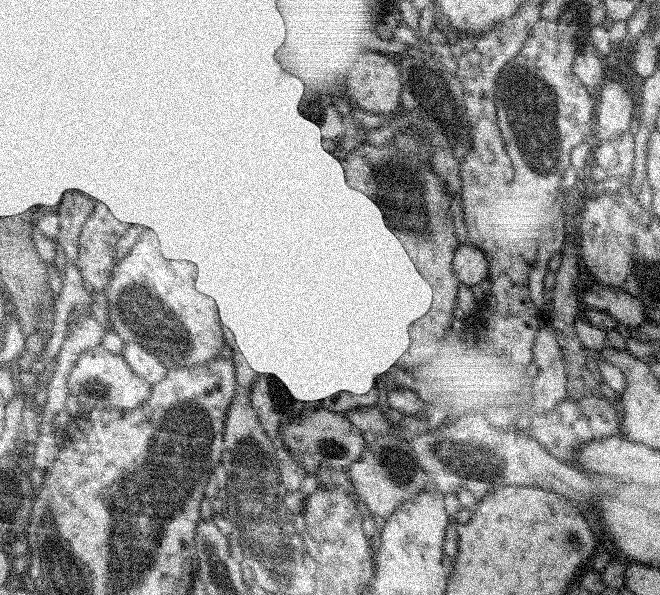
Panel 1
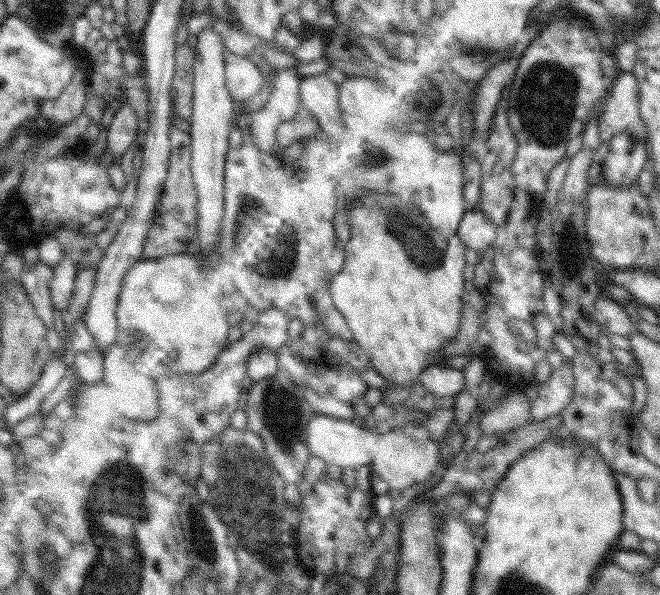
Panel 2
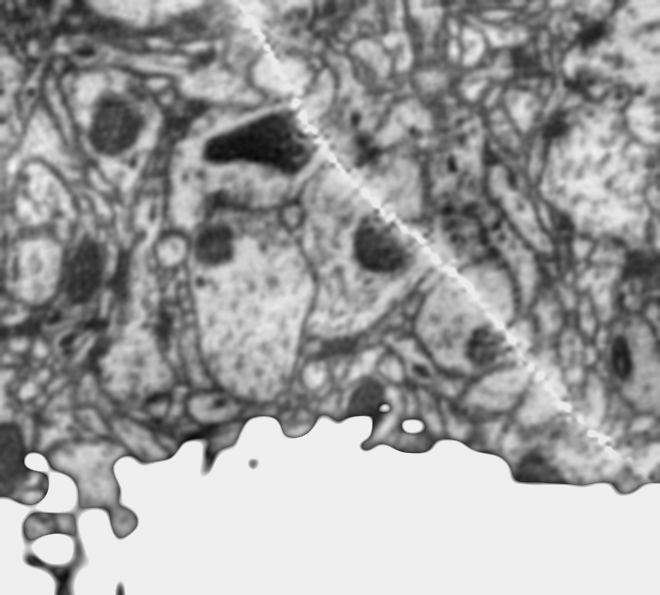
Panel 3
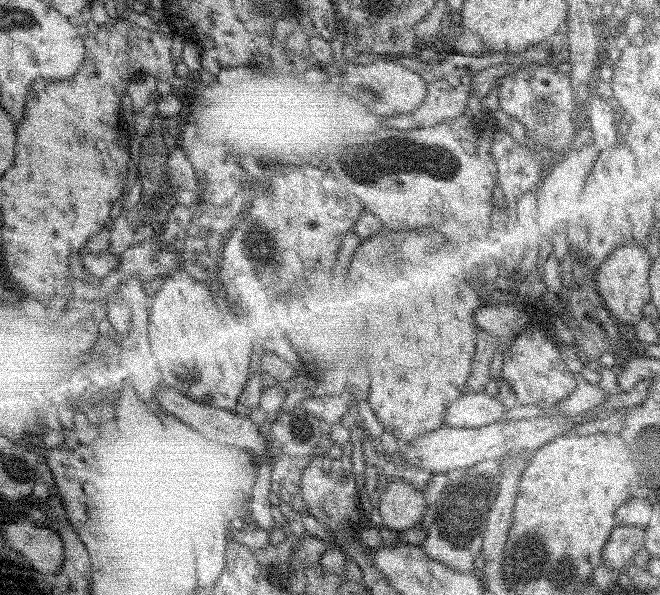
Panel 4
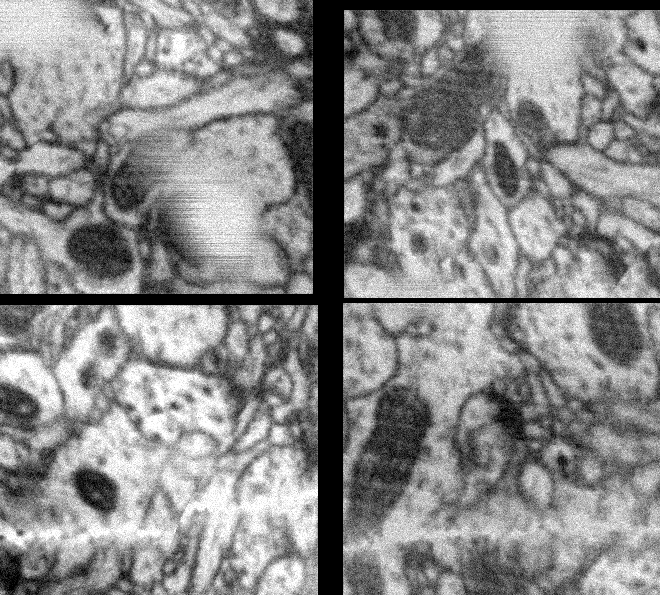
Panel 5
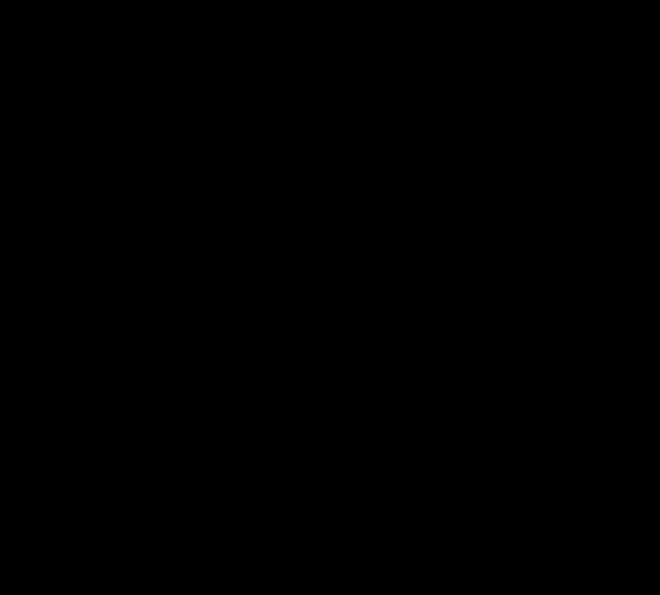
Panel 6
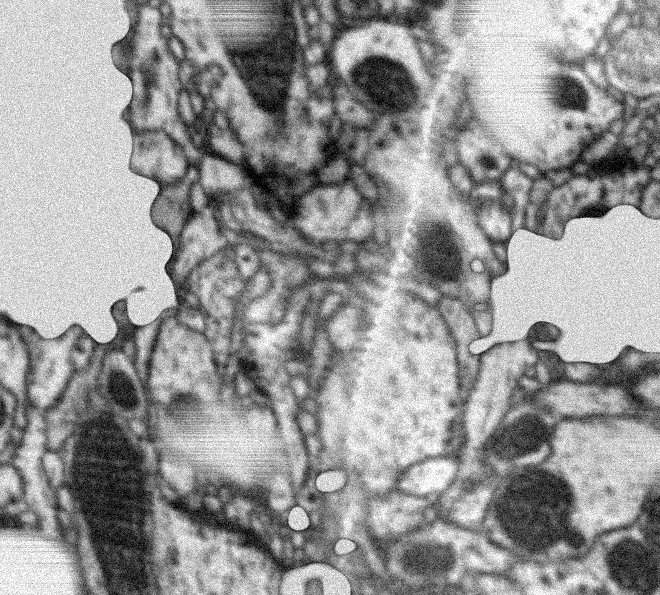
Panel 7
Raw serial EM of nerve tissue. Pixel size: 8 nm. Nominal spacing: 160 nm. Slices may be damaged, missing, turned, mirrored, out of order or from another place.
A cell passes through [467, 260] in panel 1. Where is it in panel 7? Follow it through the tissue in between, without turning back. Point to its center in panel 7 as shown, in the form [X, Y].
[497, 223]

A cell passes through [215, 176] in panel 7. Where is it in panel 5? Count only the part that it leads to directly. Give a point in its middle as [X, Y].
[535, 485]

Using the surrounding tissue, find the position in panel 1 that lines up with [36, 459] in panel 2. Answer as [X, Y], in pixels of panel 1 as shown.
[50, 436]

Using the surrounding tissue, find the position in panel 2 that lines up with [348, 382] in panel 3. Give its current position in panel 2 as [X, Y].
[304, 394]

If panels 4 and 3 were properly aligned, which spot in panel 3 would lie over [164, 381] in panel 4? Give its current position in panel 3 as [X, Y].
[501, 372]

